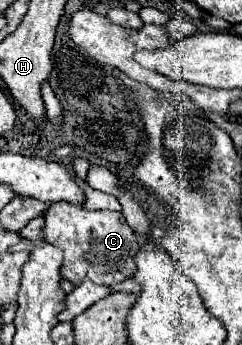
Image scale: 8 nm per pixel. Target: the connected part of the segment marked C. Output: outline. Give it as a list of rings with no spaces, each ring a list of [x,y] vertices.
[[[56,202],[50,204],[50,208],[44,214],[44,220],[46,220],[44,240],[64,252],[62,276],[76,286],[66,296],[66,310],[58,314],[60,322],[72,322],[96,300],[106,298],[110,294],[108,286],[114,286],[134,276],[136,272],[134,258],[140,252],[140,244],[134,230],[126,224],[122,212],[86,210],[84,206],[74,206],[70,202]]]

